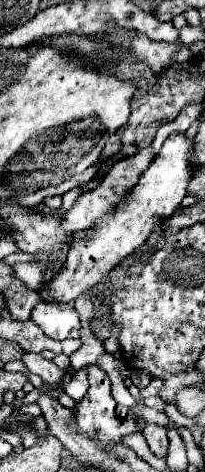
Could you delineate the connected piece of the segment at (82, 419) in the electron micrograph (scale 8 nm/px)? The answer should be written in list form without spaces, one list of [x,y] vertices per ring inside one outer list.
[[[95,363],[87,365],[87,373],[89,373],[89,391],[79,401],[79,407],[75,409],[77,429],[85,431],[91,439],[99,441],[101,445],[121,443],[123,435],[137,431],[137,417],[127,407],[121,407],[115,403],[115,399],[111,397],[111,389],[109,389],[109,377],[99,365],[95,365]]]

